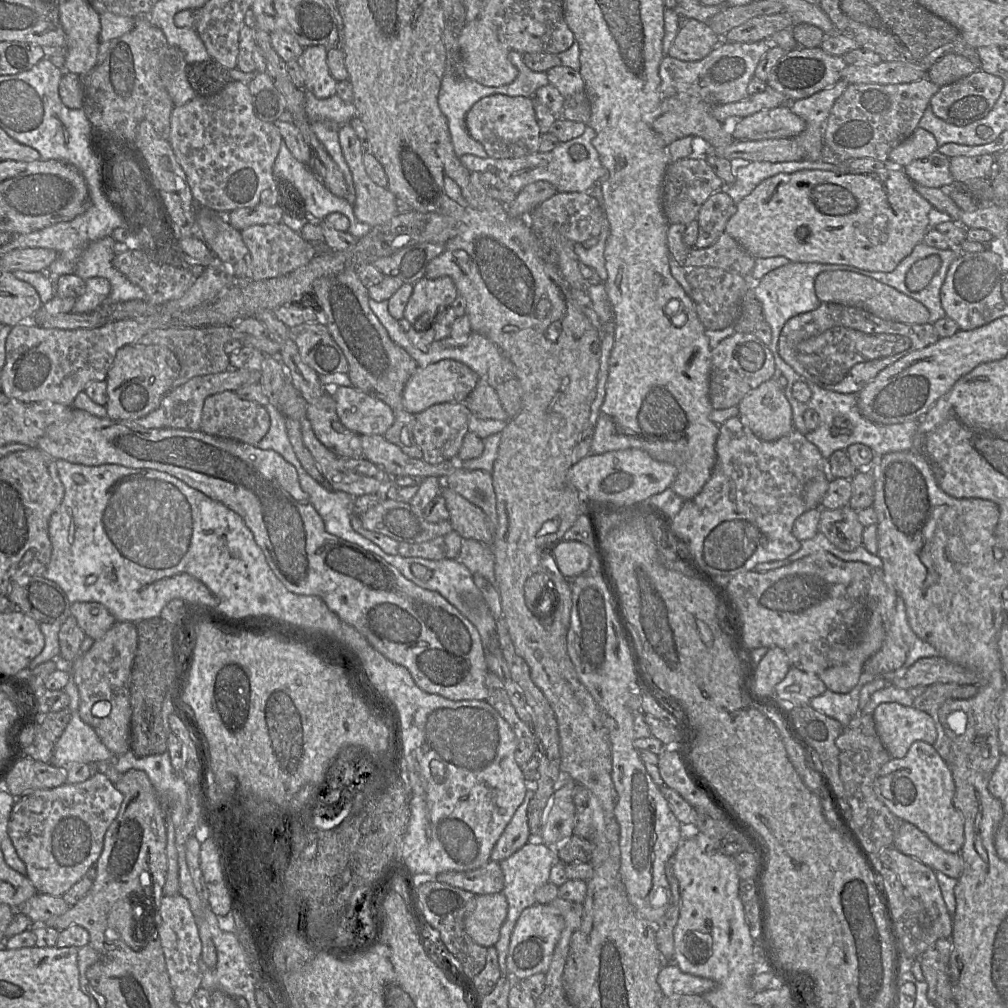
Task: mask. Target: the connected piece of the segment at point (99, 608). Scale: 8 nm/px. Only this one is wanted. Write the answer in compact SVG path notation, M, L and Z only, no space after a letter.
M75 602L70 606L73 616L85 635L93 640L102 638L116 623L108 609L98 602Z

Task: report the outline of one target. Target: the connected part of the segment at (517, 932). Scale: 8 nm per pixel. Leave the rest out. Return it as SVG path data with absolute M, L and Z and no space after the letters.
M535 904L520 914L511 934L506 965L514 980L523 980L550 967L555 947L564 929L565 920L560 911L549 904Z

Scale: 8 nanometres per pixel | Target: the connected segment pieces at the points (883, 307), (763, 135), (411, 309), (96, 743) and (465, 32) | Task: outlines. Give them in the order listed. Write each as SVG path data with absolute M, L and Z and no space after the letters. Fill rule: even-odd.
M844 270L824 271L817 275L814 290L821 302L861 308L881 319L905 324L929 323L929 311L919 301L871 277Z
M784 104L742 118L733 127L732 136L734 141L794 138L805 127L805 121L792 112L790 104Z
M448 276L437 279L420 279L413 284L413 292L404 311L404 318L414 325L422 314L428 314L428 318L441 313L451 307L458 296L457 288L453 280Z
M71 674L63 690L69 697L71 719L54 743L50 764L66 770L75 762L113 762L114 765L116 756L101 742L93 728L80 718L79 692Z
M480 19L466 23L458 39L466 77L487 87L499 87L512 83L517 68L509 60L510 49L498 35Z

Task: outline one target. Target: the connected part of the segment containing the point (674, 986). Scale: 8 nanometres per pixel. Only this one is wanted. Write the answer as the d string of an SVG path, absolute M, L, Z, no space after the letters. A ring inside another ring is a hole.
M674 963L665 964L657 977L663 997L673 994L703 995L716 988L716 982L699 976L684 973Z

